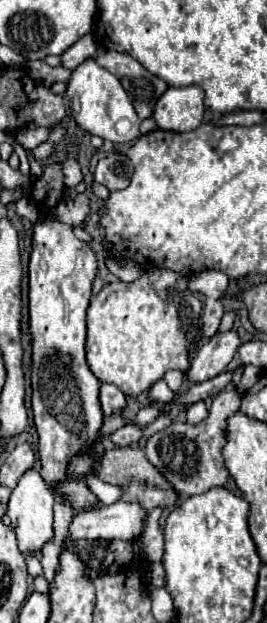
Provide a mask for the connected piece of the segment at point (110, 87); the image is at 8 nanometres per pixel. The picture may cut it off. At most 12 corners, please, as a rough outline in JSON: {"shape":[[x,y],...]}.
{"shape":[[93,57],[65,91],[81,129],[133,143],[139,117]]}

